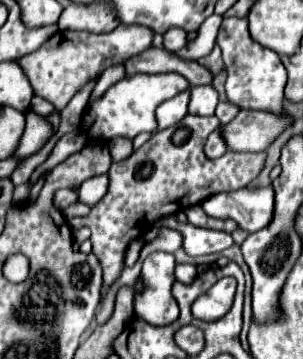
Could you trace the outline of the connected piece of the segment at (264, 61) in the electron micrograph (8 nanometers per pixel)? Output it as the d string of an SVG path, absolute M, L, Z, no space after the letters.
M236 17L224 19L218 31L218 47L222 49L222 59L228 71L226 79L228 101L246 111L268 111L274 115L284 115L282 99L286 85L286 69L272 49L262 47L250 37L248 21Z

